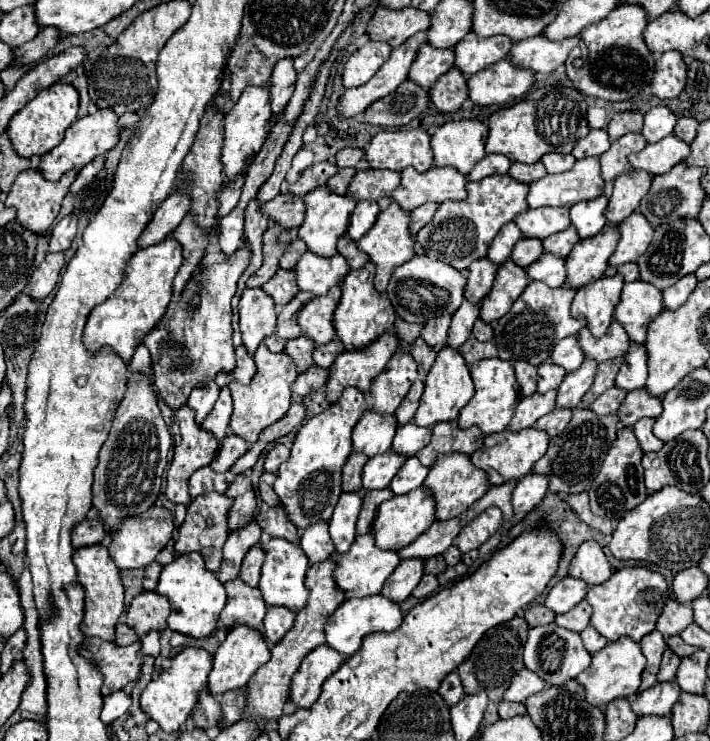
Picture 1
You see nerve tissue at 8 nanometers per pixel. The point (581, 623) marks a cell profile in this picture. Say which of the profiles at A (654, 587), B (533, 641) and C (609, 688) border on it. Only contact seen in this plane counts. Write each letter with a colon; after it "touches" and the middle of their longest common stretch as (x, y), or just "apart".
A: touches (591, 610)
B: touches (565, 628)
C: apart

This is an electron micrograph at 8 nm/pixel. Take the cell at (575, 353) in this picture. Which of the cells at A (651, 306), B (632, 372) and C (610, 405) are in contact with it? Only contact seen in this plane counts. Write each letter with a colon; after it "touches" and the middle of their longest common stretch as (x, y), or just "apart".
A: apart
B: apart
C: apart

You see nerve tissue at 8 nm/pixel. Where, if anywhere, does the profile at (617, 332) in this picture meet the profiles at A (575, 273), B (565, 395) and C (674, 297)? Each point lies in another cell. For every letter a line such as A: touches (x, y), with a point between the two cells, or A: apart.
A: apart
B: touches (593, 360)
C: apart

